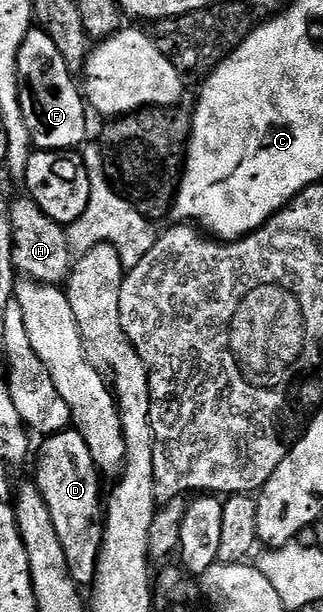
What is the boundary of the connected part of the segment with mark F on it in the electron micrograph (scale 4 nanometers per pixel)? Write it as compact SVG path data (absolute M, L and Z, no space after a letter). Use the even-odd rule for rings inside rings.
M29 32L18 54L20 75L20 101L26 126L37 149L79 149L88 132L88 120L84 117L86 100L74 81L74 74L66 66L66 58L58 54L58 46L45 32Z

